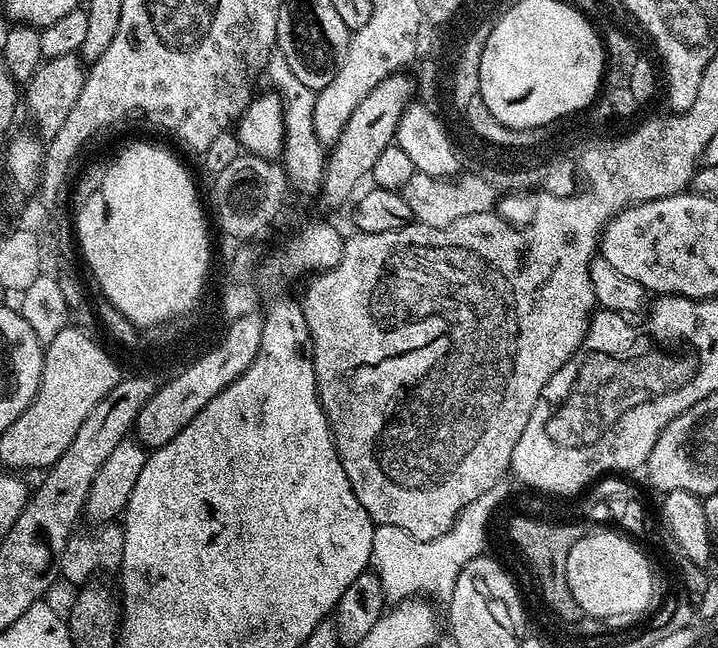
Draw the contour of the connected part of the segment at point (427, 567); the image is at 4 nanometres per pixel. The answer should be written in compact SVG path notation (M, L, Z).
M502 479L490 490L486 490L486 494L470 502L470 506L462 509L450 531L439 536L437 540L416 540L398 526L377 524L374 530L371 567L380 576L385 597L389 601L399 602L423 594L428 598L437 596L440 602L447 602L452 596L454 582L458 582L462 566L485 555L487 548L484 547L488 544L488 519L491 518L492 511L509 494L508 483L507 479Z

